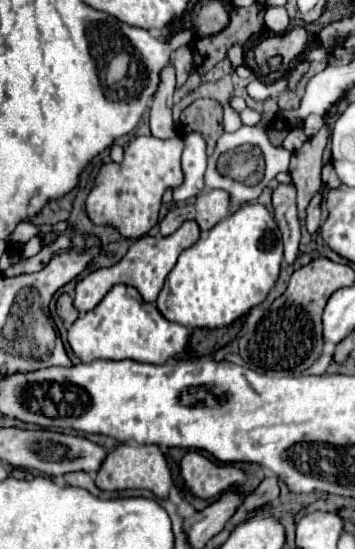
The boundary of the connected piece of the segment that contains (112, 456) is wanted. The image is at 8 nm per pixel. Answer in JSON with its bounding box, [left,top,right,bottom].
[95,443,173,499]

